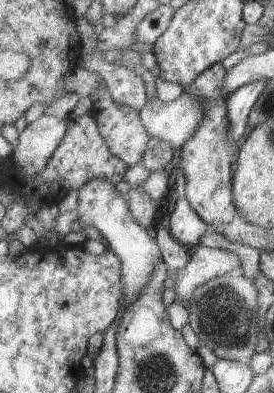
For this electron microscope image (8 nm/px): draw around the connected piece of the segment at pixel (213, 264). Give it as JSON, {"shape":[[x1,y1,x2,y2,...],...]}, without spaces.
{"shape":[[200,245,192,249,192,258,183,270,169,268,169,274,175,280,176,300,187,304,195,298,195,290,209,280,240,270,241,258,235,252]]}

